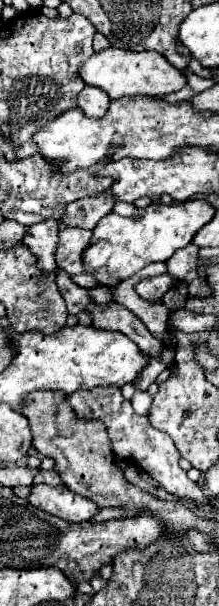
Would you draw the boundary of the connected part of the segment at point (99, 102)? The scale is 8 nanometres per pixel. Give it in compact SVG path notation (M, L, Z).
M85 85L85 89L79 95L79 107L89 115L89 117L103 117L103 113L109 109L111 99L107 97L107 93L99 87L89 87Z

